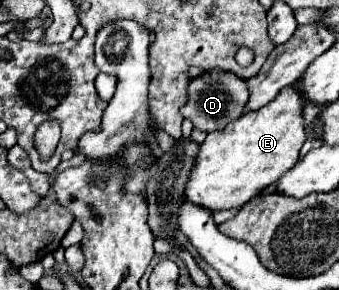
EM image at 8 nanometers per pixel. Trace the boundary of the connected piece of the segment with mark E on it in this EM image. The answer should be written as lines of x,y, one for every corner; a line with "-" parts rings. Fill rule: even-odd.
287,86
257,112
247,112
221,132
209,132
199,146
195,164
185,182
185,198
209,212
233,210
247,204
297,162
299,150
307,140
301,110
301,96
293,86

